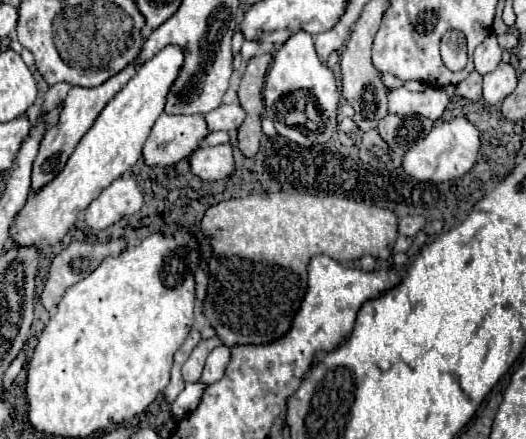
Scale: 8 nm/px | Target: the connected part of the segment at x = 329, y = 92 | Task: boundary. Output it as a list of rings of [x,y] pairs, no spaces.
[[[306,32],[292,34],[274,54],[264,80],[264,114],[274,122],[280,136],[300,146],[324,144],[336,136],[340,92],[332,70],[320,62],[312,36]]]

